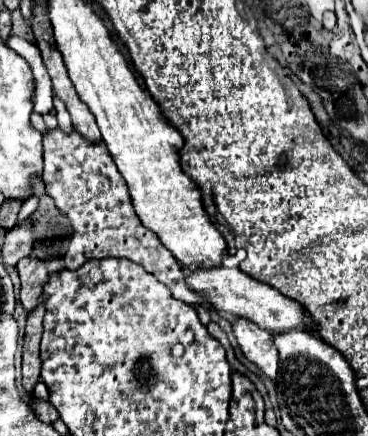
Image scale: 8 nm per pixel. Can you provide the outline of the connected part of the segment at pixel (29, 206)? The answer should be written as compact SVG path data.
M30 197L26 203L22 203L22 209L18 213L18 223L24 223L24 219L28 219L38 207L38 197Z

